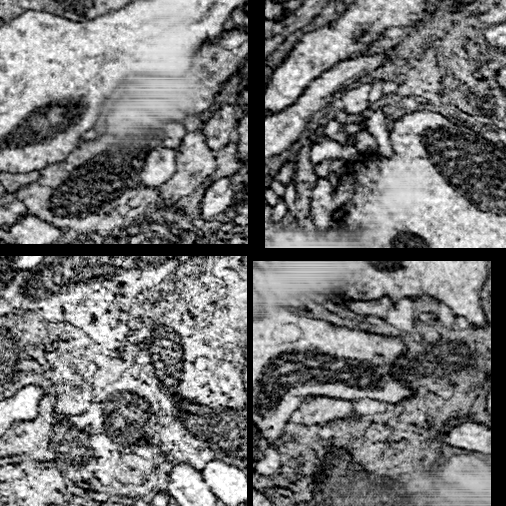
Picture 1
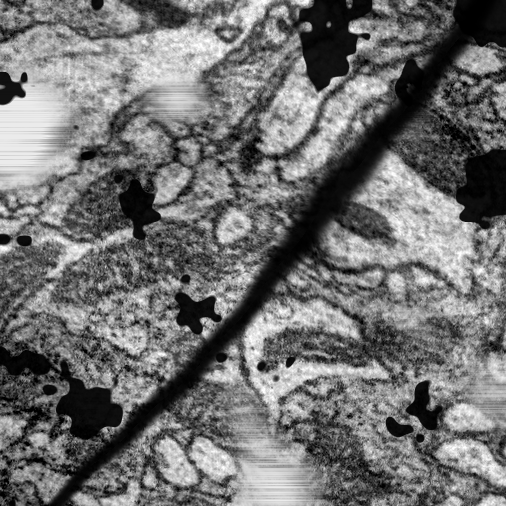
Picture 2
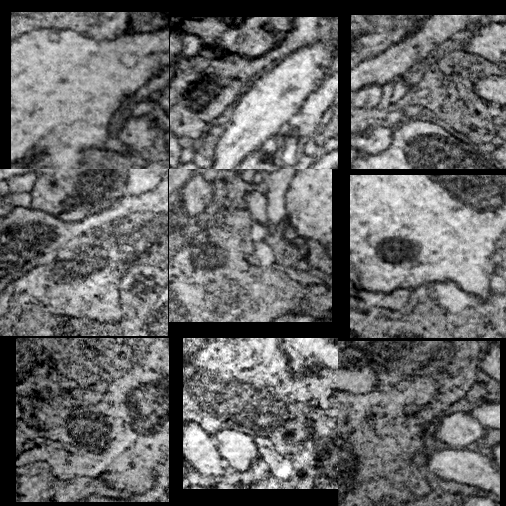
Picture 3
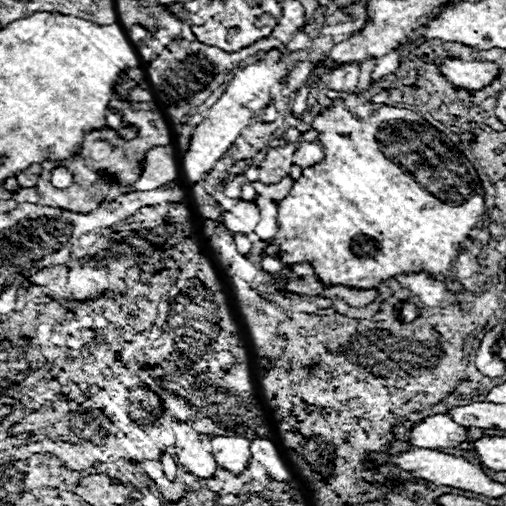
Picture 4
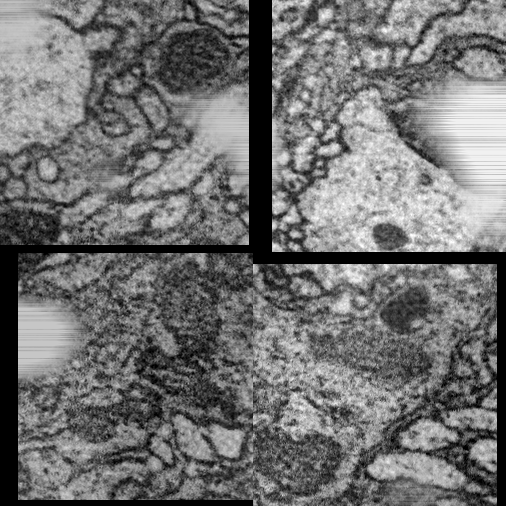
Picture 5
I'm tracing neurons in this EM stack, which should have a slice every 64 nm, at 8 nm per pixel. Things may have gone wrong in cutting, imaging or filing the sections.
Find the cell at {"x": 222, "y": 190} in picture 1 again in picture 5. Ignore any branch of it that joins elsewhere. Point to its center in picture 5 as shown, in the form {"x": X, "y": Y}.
{"x": 179, "y": 208}

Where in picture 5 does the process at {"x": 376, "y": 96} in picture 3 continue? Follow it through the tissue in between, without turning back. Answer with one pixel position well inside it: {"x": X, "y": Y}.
{"x": 375, "y": 58}

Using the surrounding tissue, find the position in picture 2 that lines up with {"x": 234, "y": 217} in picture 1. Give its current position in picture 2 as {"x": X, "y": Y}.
{"x": 265, "y": 249}

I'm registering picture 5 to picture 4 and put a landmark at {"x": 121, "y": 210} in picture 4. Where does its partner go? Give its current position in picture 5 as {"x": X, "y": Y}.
{"x": 103, "y": 208}

